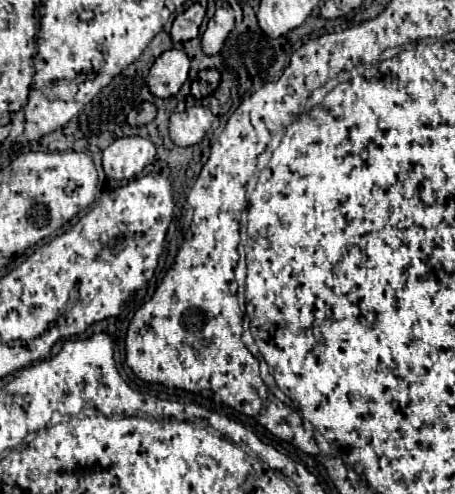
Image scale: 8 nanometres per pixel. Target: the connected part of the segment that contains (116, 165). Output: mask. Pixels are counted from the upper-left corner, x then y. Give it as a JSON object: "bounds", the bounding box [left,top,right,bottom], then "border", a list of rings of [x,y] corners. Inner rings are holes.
{"bounds":[102,137,156,179],"border":[[[144,137],[117,138],[102,154],[104,173],[112,179],[132,179],[156,157],[156,147]]]}

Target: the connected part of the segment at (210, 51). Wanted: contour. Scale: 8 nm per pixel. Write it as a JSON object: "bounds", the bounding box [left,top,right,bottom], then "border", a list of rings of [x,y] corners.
{"bounds":[202,7,234,55],"border":[[[230,7],[216,9],[216,15],[208,21],[208,29],[202,35],[202,51],[206,55],[216,55],[232,29],[234,29],[234,11]]]}

